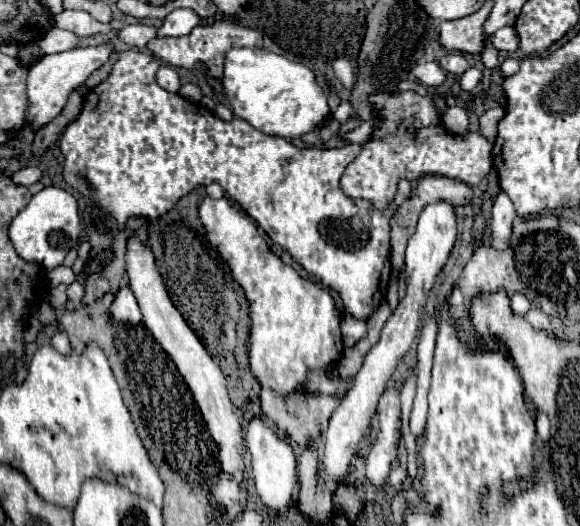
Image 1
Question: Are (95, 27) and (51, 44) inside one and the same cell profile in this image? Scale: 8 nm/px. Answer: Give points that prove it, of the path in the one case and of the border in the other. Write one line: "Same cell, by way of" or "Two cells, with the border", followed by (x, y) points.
Two cells, with the border (54, 27), (70, 30), (71, 32), (77, 34), (78, 37), (80, 37)

